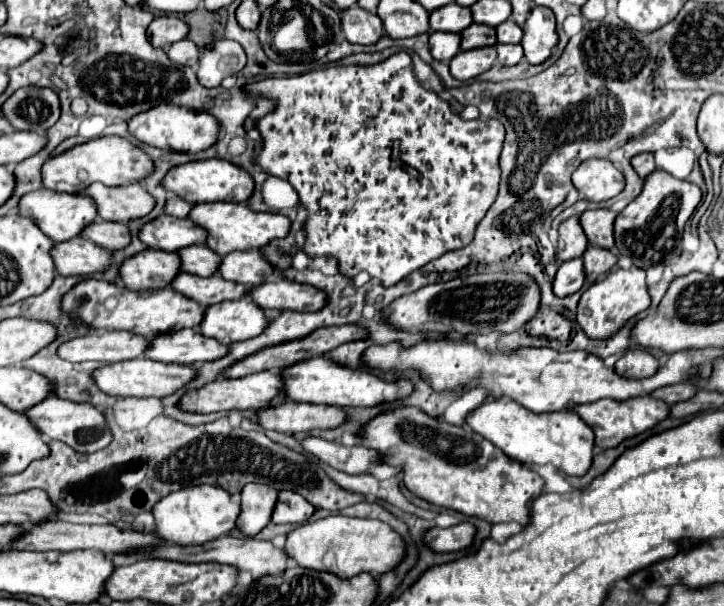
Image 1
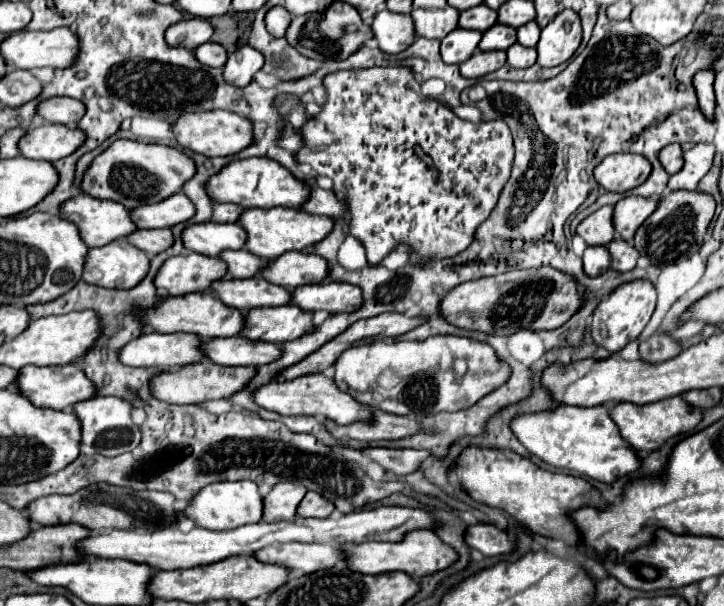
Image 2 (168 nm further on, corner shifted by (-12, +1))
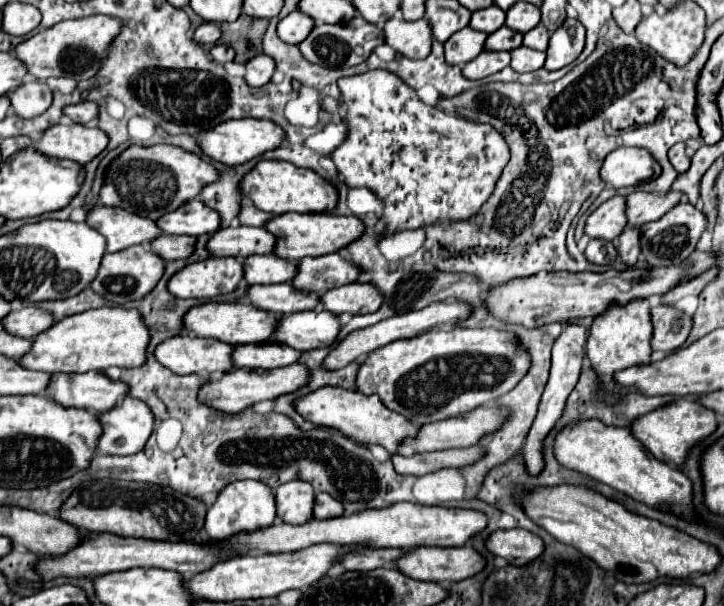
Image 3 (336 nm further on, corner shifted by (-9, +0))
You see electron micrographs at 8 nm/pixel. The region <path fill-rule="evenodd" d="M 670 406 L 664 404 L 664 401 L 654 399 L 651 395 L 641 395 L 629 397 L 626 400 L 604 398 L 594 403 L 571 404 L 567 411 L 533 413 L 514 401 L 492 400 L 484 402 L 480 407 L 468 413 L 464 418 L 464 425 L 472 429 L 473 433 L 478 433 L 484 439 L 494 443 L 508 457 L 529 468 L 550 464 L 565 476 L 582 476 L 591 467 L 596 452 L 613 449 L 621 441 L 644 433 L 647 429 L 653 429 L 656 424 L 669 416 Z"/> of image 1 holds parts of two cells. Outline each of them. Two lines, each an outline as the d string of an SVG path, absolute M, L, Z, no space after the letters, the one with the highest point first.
M641 395L629 397L626 400L604 398L594 401L594 403L583 405L571 404L569 411L579 415L580 419L590 426L595 435L595 450L596 452L601 452L613 449L621 441L644 433L647 429L653 429L656 424L669 416L670 406L664 404L664 401L654 399L651 395Z
M492 400L468 413L464 425L519 463L529 468L550 464L565 476L585 475L596 454L592 429L569 410L533 413L514 401Z

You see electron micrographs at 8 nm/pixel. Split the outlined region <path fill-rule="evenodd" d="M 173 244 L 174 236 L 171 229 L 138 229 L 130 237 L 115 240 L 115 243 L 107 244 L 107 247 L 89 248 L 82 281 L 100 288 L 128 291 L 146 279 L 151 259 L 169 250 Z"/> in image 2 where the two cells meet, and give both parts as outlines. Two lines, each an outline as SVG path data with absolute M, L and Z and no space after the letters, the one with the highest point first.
M138 229L136 233L132 233L125 240L131 241L132 245L147 252L151 259L157 254L169 250L174 244L174 236L171 229Z
M120 239L107 247L89 248L82 281L110 290L130 290L146 279L151 258L131 241Z

